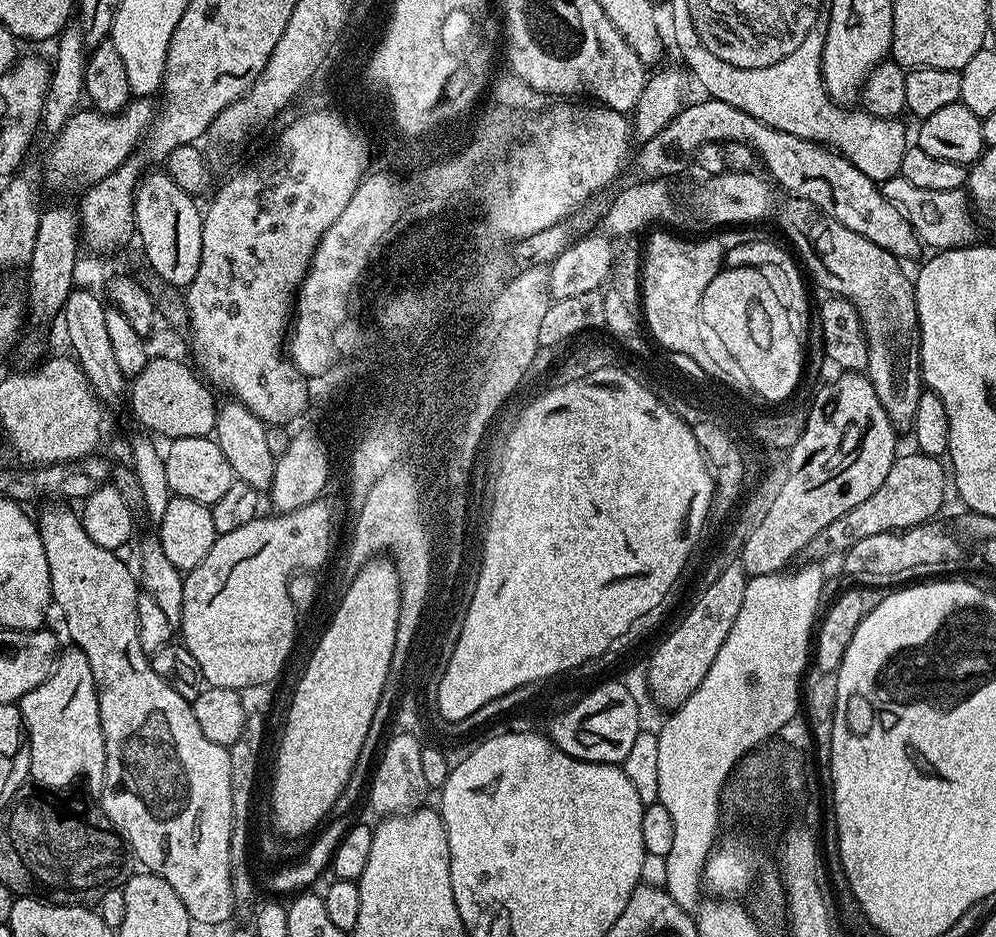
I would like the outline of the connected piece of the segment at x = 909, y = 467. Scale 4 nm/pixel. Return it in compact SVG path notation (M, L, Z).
M911 450L897 455L890 466L890 474L886 474L886 482L866 498L854 510L846 510L842 518L830 522L826 530L817 534L812 541L811 551L824 552L828 544L832 548L844 550L854 546L854 542L862 542L862 538L871 538L874 534L895 532L906 528L917 528L919 524L929 523L940 512L944 504L944 480L946 484L946 464L939 456L926 456L919 450Z

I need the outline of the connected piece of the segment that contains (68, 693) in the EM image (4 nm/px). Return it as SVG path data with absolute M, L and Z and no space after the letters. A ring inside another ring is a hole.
M75 646L69 649L69 652L59 653L50 678L46 678L42 686L30 690L30 694L26 694L18 702L20 717L24 720L26 747L30 754L30 776L33 781L36 779L41 784L39 785L41 789L64 788L71 780L84 776L89 790L92 794L96 794L104 787L104 767L106 766L106 750L104 749L96 683L86 654Z

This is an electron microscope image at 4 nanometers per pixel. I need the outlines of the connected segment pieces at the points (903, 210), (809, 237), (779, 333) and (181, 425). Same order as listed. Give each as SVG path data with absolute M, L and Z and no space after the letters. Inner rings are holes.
M899 174L890 177L879 185L880 193L910 222L918 234L921 245L932 247L932 250L962 248L977 239L976 224L972 221L970 197L964 188L958 190L925 190L906 182Z
M788 198L785 201L781 208L779 205L778 216L780 212L780 224L784 227L785 234L792 239L791 247L798 256L800 251L799 259L807 275L809 277L812 275L825 288L825 293L844 297L858 310L868 343L866 369L868 381L874 386L874 392L878 394L878 400L882 402L893 425L900 430L904 427L907 429L915 418L915 410L918 409L919 398L924 388L924 379L920 377L920 323L916 289L910 276L904 273L905 265L897 260L894 254L882 250L882 246L870 242L870 238L854 234L854 230L842 226L825 212L820 212L810 202L799 198Z
M726 268L720 269L720 273L706 286L706 294L702 294L704 299L704 316L708 316L708 324L720 332L720 340L732 348L732 356L740 360L740 368L748 372L748 380L760 388L761 398L770 398L776 402L778 397L783 396L784 392L797 391L800 384L800 371L806 368L806 356L800 348L802 341L794 335L794 330L790 327L790 318L786 318L786 310L782 310L782 302L770 290L770 285L766 283L766 278L758 274L758 270L753 268Z
M154 357L149 359L144 369L131 381L132 412L142 427L149 428L144 430L149 433L157 432L152 433L157 437L211 437L216 431L218 400L212 397L213 389L185 364L183 359Z

